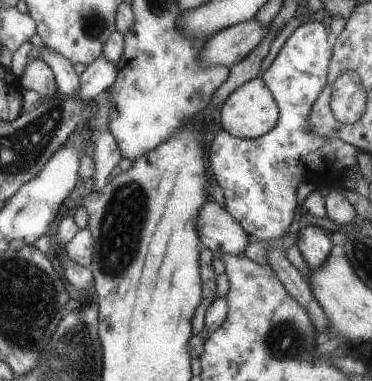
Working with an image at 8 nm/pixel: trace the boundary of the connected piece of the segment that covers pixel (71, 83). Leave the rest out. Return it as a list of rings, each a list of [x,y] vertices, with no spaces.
[[[46,47],[38,50],[38,57],[44,60],[54,74],[57,94],[66,96],[76,96],[80,78],[74,72],[73,65],[54,50],[48,50]]]

